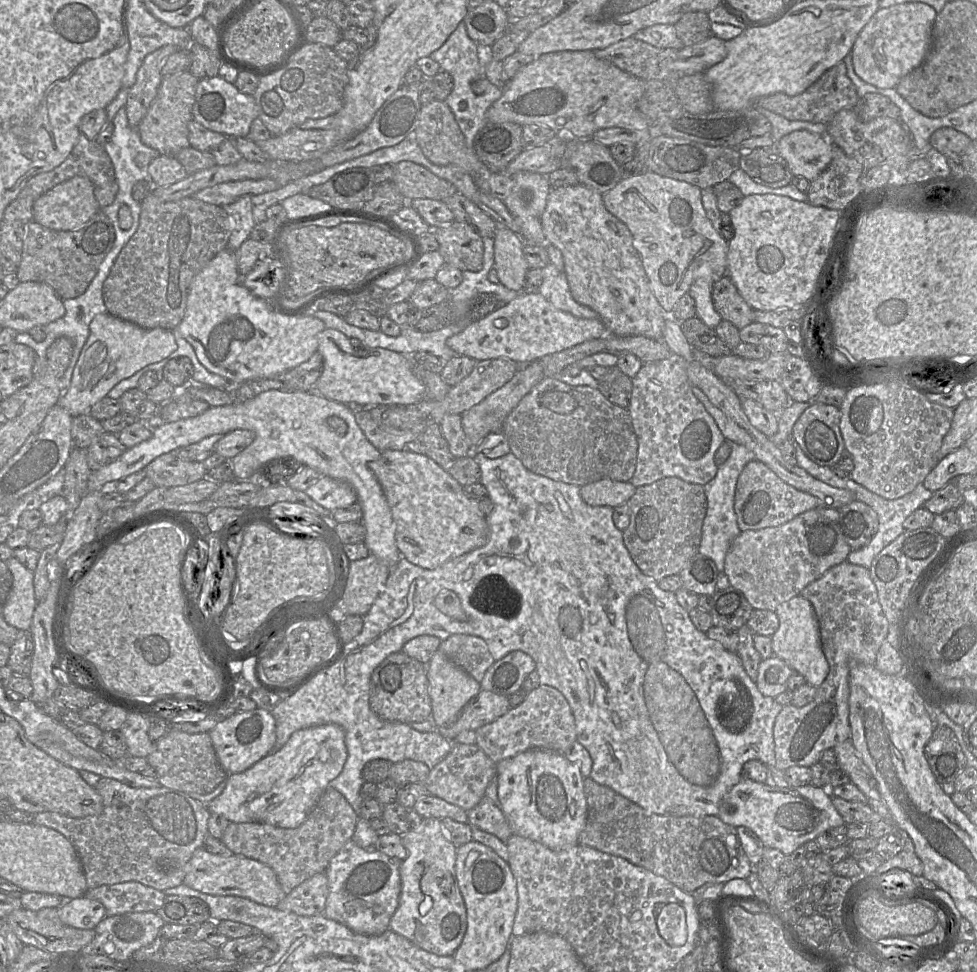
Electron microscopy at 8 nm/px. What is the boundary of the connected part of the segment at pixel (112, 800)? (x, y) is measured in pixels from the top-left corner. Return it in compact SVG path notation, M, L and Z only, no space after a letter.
M101 777L94 786L102 797L103 809L97 815L74 818L57 812L34 814L33 823L53 828L63 834L75 848L84 868L88 889L136 881L164 891L184 883L186 865L194 851L203 846L208 834L210 811L207 805L190 794L167 788L133 787L113 778Z

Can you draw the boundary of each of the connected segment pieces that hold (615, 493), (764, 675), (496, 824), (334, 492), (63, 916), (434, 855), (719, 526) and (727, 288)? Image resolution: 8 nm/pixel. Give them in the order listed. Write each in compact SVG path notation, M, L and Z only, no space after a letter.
M604 478L580 487L582 500L591 506L617 507L625 504L635 493L630 483Z
M773 655L759 664L756 686L768 697L776 697L787 690L787 681L794 670L781 658Z
M485 796L475 807L466 812L471 827L493 834L504 843L513 834L499 805Z
M321 476L305 493L329 511L348 507L357 501L357 495L350 484L328 476Z
M85 895L64 899L58 908L61 921L71 927L79 929L94 929L106 917L106 908L95 899Z
M436 818L423 819L418 829L401 837L407 857L400 862L401 893L389 929L428 952L451 956L467 929L466 907L455 874L456 847Z
M732 441L727 442L731 448L728 459L718 467L716 476L703 486L707 498L707 512L699 545L699 552L710 558L720 573L723 573L725 558L733 540L741 533L734 510L737 480L745 465L755 459L754 454L745 446Z
M728 275L713 283L712 300L721 318L737 329L743 329L753 322L754 310L741 297Z

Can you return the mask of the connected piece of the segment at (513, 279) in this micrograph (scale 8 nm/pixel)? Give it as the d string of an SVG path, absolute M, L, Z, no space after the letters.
M497 226L494 236L494 264L499 283L514 291L524 291L525 276L530 269L523 255L523 239L505 226Z

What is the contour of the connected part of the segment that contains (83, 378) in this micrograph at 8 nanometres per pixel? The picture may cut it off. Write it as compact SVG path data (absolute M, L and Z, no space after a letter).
M99 313L90 323L90 334L74 368L68 389L58 405L73 418L90 412L91 407L107 396L121 380L134 375L147 365L159 362L177 349L172 330L146 329L109 313Z

